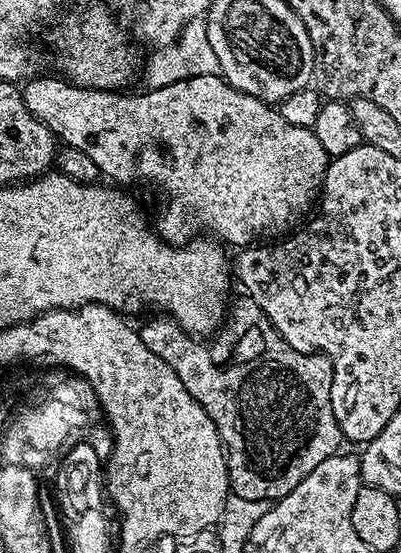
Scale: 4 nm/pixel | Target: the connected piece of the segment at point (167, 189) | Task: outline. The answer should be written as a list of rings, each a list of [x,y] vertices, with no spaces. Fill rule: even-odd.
[[[203,75],[197,78],[187,78],[186,81],[171,83],[170,86],[162,89],[142,91],[143,93],[137,93],[134,97],[128,97],[130,94],[125,91],[84,89],[78,85],[70,85],[60,76],[57,77],[37,77],[34,81],[27,82],[28,80],[26,80],[24,82],[21,98],[27,111],[31,111],[31,115],[35,115],[35,119],[39,119],[39,123],[46,125],[58,142],[75,147],[79,151],[83,151],[83,155],[89,156],[91,163],[95,163],[95,167],[99,167],[101,174],[110,182],[121,187],[133,187],[129,185],[135,184],[136,181],[146,181],[149,185],[157,185],[158,191],[165,196],[165,202],[161,205],[161,214],[158,215],[157,221],[155,217],[155,232],[168,245],[178,247],[187,245],[202,235],[212,235],[218,242],[224,243],[226,246],[237,245],[236,247],[249,247],[262,239],[277,239],[288,234],[314,208],[315,202],[318,200],[319,190],[325,180],[325,171],[329,168],[331,159],[323,151],[319,139],[315,139],[312,129],[295,127],[291,123],[287,123],[287,119],[283,119],[281,112],[270,102],[260,101],[257,97],[240,93],[238,89],[232,89],[222,76]]]

